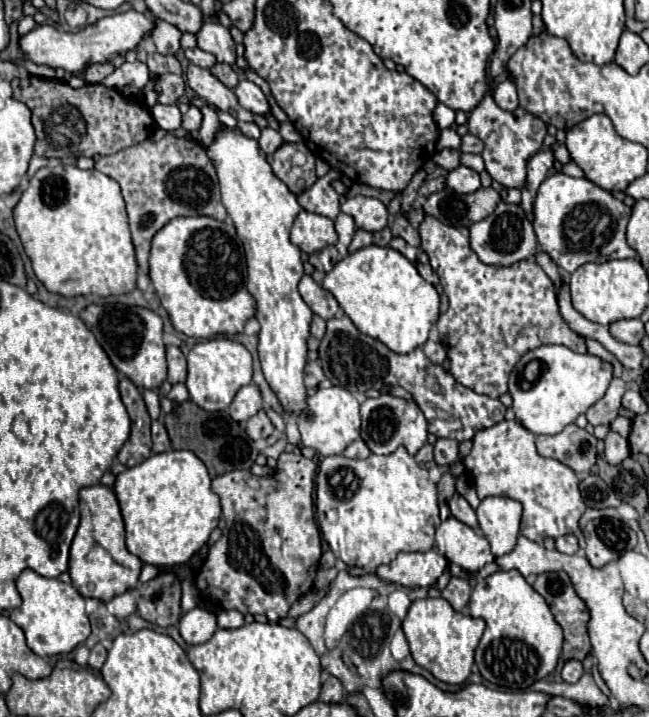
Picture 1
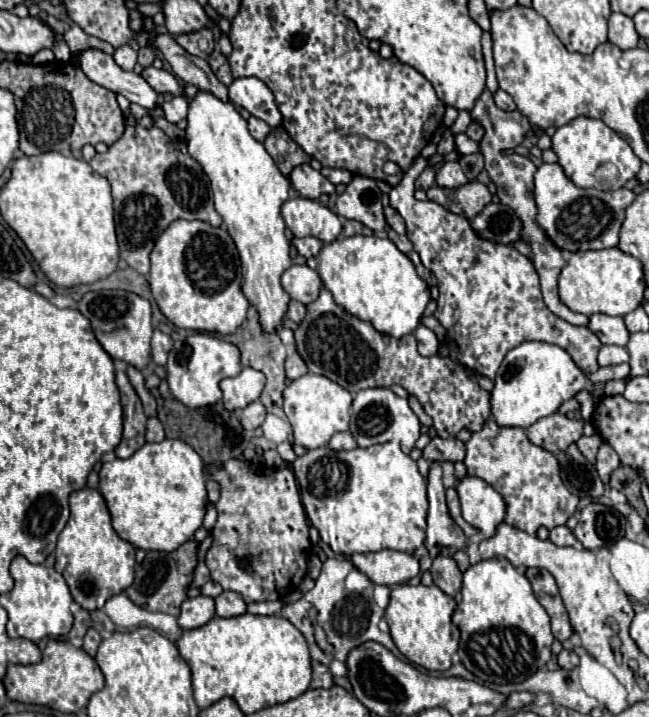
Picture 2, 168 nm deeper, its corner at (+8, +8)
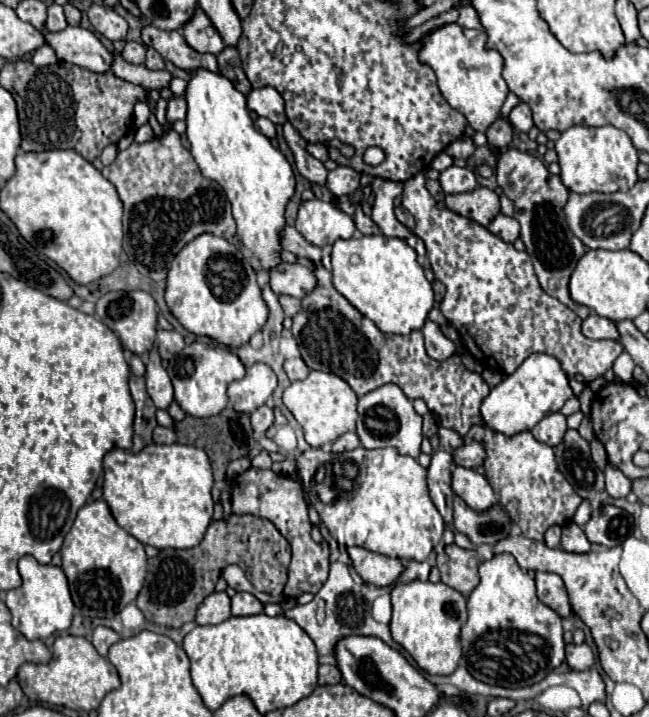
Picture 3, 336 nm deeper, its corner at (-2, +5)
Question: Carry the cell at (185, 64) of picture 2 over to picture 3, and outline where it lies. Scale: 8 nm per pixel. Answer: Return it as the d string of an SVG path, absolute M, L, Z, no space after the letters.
M144 26L142 42L158 50L164 60L170 60L174 66L184 68L188 72L196 70L196 66L204 66L206 70L218 72L216 56L192 50L178 30L158 30L156 26Z

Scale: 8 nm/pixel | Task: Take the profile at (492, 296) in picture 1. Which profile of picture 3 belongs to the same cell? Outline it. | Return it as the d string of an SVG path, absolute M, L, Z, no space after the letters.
M424 172L404 182L402 206L416 220L412 232L424 240L435 278L446 286L440 312L458 330L470 354L488 366L494 362L494 370L504 374L512 374L530 354L550 354L568 376L582 374L584 384L604 376L624 352L620 342L584 338L580 318L540 288L526 252L518 252L512 244L506 244L470 218L436 208L424 182Z

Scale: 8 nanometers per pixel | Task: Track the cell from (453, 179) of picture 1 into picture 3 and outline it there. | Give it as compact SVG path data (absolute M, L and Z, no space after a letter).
M450 166L444 172L440 172L438 182L446 194L462 194L478 186L474 172L468 168L460 168L460 166Z

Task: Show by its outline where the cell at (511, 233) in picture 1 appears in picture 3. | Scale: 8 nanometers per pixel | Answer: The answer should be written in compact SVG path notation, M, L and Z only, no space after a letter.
M498 214L498 216L490 222L488 230L490 230L494 236L502 238L504 242L514 242L514 240L518 238L518 234L520 234L520 224L516 222L516 218Z

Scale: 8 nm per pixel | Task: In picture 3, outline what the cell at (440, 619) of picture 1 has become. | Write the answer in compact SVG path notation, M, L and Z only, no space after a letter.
M412 580L408 584L396 582L390 592L392 598L392 620L390 632L394 642L398 642L414 662L428 674L452 674L460 662L460 628L466 622L466 598L446 586L444 582L420 582Z

